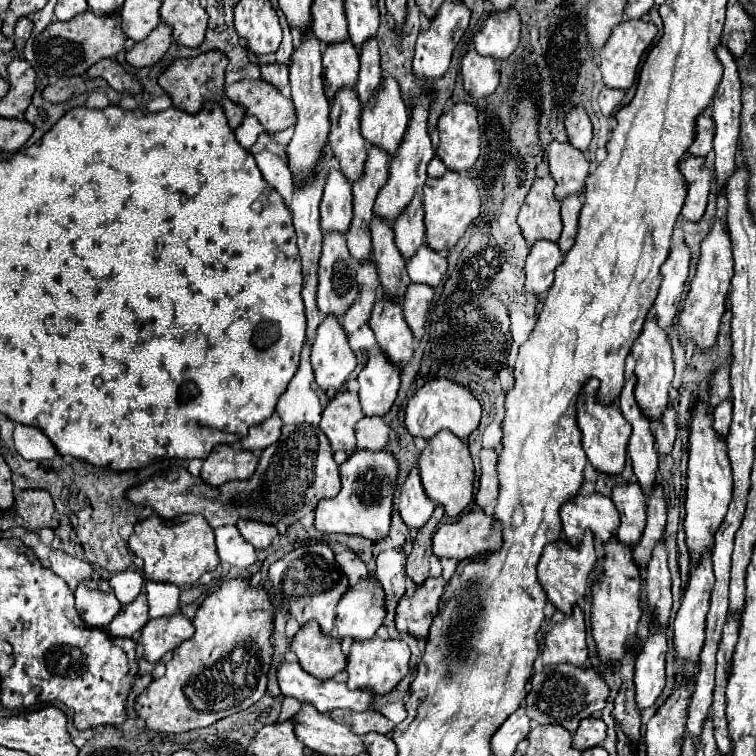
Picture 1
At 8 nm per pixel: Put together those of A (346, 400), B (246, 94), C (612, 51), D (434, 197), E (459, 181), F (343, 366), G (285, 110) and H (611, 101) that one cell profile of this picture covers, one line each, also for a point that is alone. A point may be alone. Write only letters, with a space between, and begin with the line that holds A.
A
B G
C
D E
F
H

